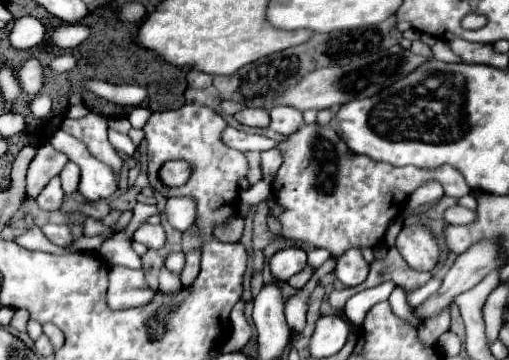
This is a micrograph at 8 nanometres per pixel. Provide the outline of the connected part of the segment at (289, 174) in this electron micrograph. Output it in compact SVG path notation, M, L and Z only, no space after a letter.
M316 122L302 126L296 134L282 140L276 148L282 154L282 166L278 168L278 176L274 180L274 194L278 204L286 208L286 212L278 216L284 230L282 236L312 242L318 248L326 248L332 256L340 256L342 252L350 248L374 248L384 238L390 222L400 212L404 200L416 188L420 188L422 184L430 180L440 182L444 188L444 194L452 198L460 198L472 192L470 188L466 188L464 176L454 166L444 164L432 170L424 170L414 166L396 168L386 162L376 162L368 156L354 154L330 126L320 126Z

